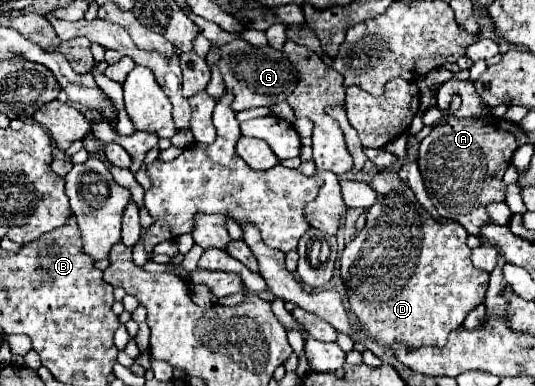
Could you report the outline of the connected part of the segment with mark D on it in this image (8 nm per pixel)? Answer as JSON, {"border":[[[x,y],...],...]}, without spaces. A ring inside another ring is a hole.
{"border":[[[379,172],[369,184],[379,190],[379,202],[369,208],[365,228],[341,254],[341,278],[349,294],[351,312],[357,316],[361,330],[383,346],[399,342],[409,348],[441,348],[449,332],[463,326],[469,310],[485,302],[489,274],[473,266],[471,248],[465,244],[467,230],[451,220],[433,222],[431,214],[415,202],[415,194],[395,172]]]}

